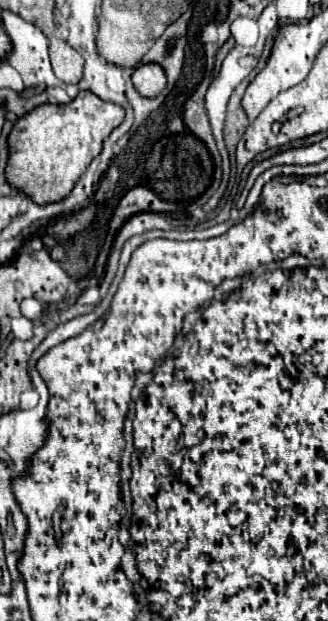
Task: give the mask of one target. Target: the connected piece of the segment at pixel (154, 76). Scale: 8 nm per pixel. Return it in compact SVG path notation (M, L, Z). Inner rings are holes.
M147 63L147 65L141 65L133 71L135 77L135 89L143 95L143 97L157 97L165 85L167 85L167 75L165 75L165 69L159 65L159 63Z

